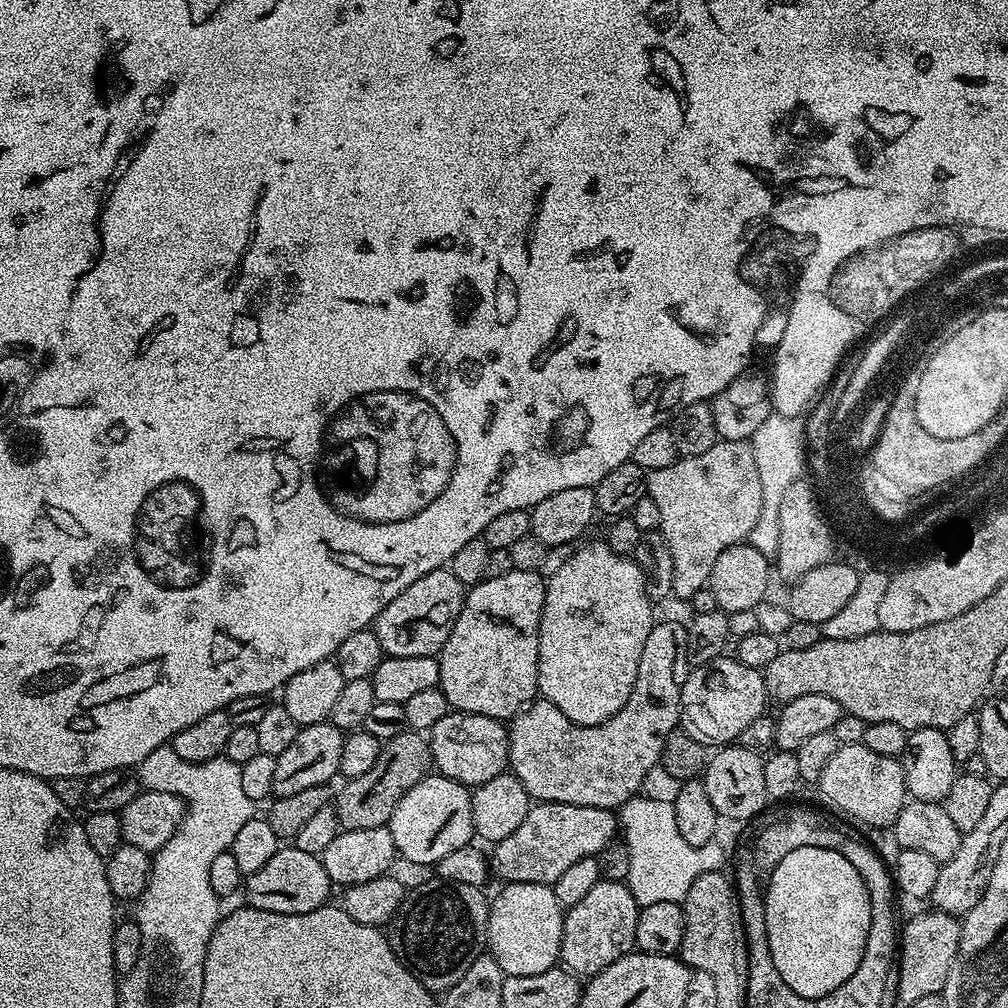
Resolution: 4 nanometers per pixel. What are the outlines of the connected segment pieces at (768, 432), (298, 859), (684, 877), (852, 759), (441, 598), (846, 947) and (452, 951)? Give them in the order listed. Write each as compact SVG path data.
M769 414L766 422L754 430L750 443L754 450L754 462L758 464L758 482L762 484L762 514L754 526L750 543L763 556L772 558L778 550L778 506L782 506L786 490L795 480L801 479L806 468L804 425L794 416Z
M281 846L262 870L250 874L242 884L242 896L248 899L245 900L247 907L274 914L306 914L318 910L329 903L328 895L332 891L334 885L326 874L323 859L294 846Z
M645 794L631 796L618 809L618 824L622 829L623 843L627 844L630 850L630 874L626 883L637 904L641 906L654 902L681 903L690 890L690 882L694 882L698 874L719 872L725 867L726 853L715 840L706 846L690 846L690 842L682 839L682 834L678 834L678 822L674 822L674 806L670 801L658 801Z
M842 744L834 758L830 758L826 770L822 770L818 787L821 798L830 807L857 820L865 829L891 828L908 796L903 763L897 758L886 758L886 754L874 754L874 750L866 750L864 744Z
M447 567L436 568L430 574L410 582L382 614L378 614L374 631L382 650L389 656L436 656L442 650L450 630L464 605L466 586Z
M802 846L775 861L773 868L776 869L764 888L764 913L774 966L794 993L808 999L822 998L846 982L862 962L866 934L870 934L870 894L866 882L862 882L858 870L833 848Z
M420 884L405 895L398 914L387 925L388 944L394 954L433 994L453 988L470 970L474 958L485 955L488 943L488 909L490 900L484 888L461 884Z

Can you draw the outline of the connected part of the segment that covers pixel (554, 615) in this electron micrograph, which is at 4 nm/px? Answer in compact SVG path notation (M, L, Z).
M604 542L577 547L566 564L546 580L538 638L539 695L558 706L578 726L598 726L614 718L634 690L638 662L654 623L652 611L654 605L646 594L644 571L631 555L620 556Z

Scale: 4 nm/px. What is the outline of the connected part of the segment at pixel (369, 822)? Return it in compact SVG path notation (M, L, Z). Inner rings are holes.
M406 730L394 738L383 741L380 745L378 762L366 770L366 774L358 774L358 778L348 780L341 792L334 796L334 807L340 819L341 829L370 830L382 828L394 814L394 806L419 780L429 775L433 767L432 752L428 748L427 739L415 730Z

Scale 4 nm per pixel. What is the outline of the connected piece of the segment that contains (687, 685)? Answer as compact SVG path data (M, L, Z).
M725 654L705 664L697 664L689 671L682 686L679 727L690 734L694 742L728 746L739 741L742 730L746 730L754 718L765 715L764 704L768 703L763 671L746 666L735 655Z

